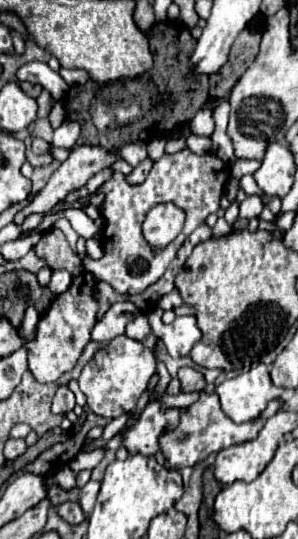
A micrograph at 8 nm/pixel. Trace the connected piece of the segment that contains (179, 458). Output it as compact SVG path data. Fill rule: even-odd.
M201 392L199 394L199 400L193 402L185 412L181 412L179 426L173 428L173 430L165 430L159 436L159 446L161 446L161 452L163 452L165 460L167 460L169 470L181 470L185 466L195 466L197 462L205 460L213 452L219 452L219 450L229 448L233 444L243 444L243 442L253 440L257 436L257 432L263 428L265 420L269 416L273 416L279 410L279 406L281 406L281 402L279 400L273 400L273 402L269 402L269 406L265 408L265 412L257 420L247 422L247 424L235 424L223 412L223 408L219 404L219 396L215 392L213 394Z

